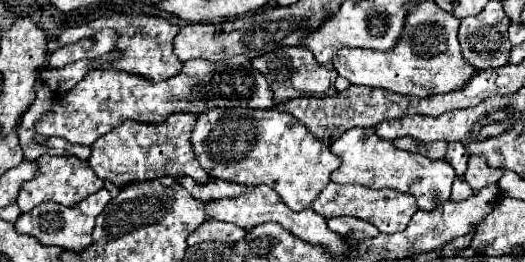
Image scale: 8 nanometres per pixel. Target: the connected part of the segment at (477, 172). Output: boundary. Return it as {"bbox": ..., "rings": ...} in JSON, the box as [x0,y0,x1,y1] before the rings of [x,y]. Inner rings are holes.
{"bbox":[463,155,501,193],"rings":[[[471,155],[469,157],[469,165],[467,165],[467,171],[463,175],[463,179],[471,185],[471,189],[477,193],[479,187],[485,187],[485,185],[491,185],[491,183],[497,183],[501,177],[501,171],[499,169],[491,169],[483,155]]]}

